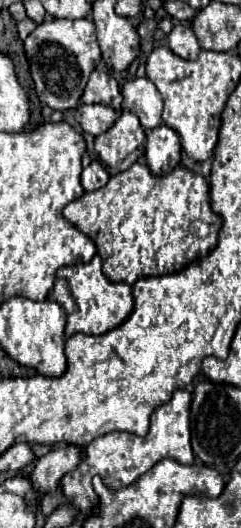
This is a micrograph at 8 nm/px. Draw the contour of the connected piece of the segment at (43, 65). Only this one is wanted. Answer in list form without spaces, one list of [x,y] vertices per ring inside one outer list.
[[[89,18],[81,20],[51,20],[39,24],[25,40],[25,52],[31,66],[31,76],[41,104],[53,110],[69,110],[79,104],[79,96],[87,84],[89,72],[101,62],[95,24]]]

